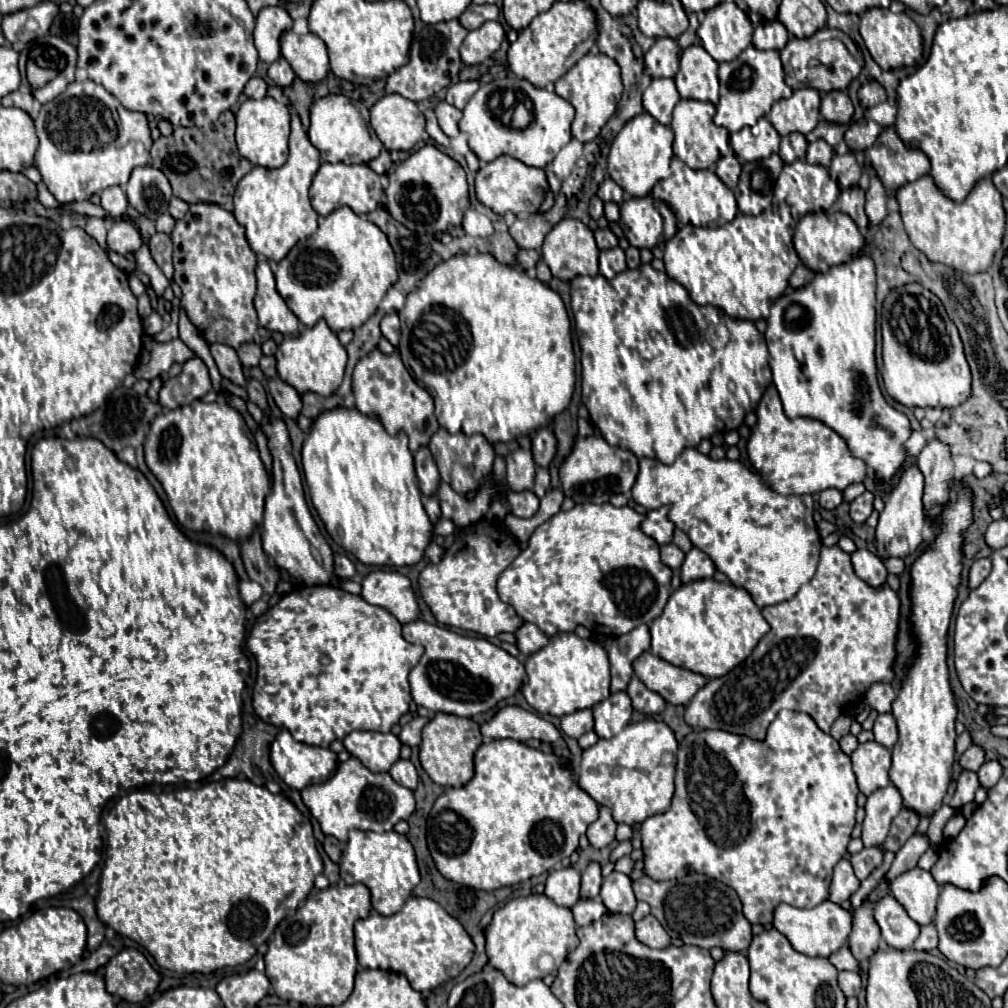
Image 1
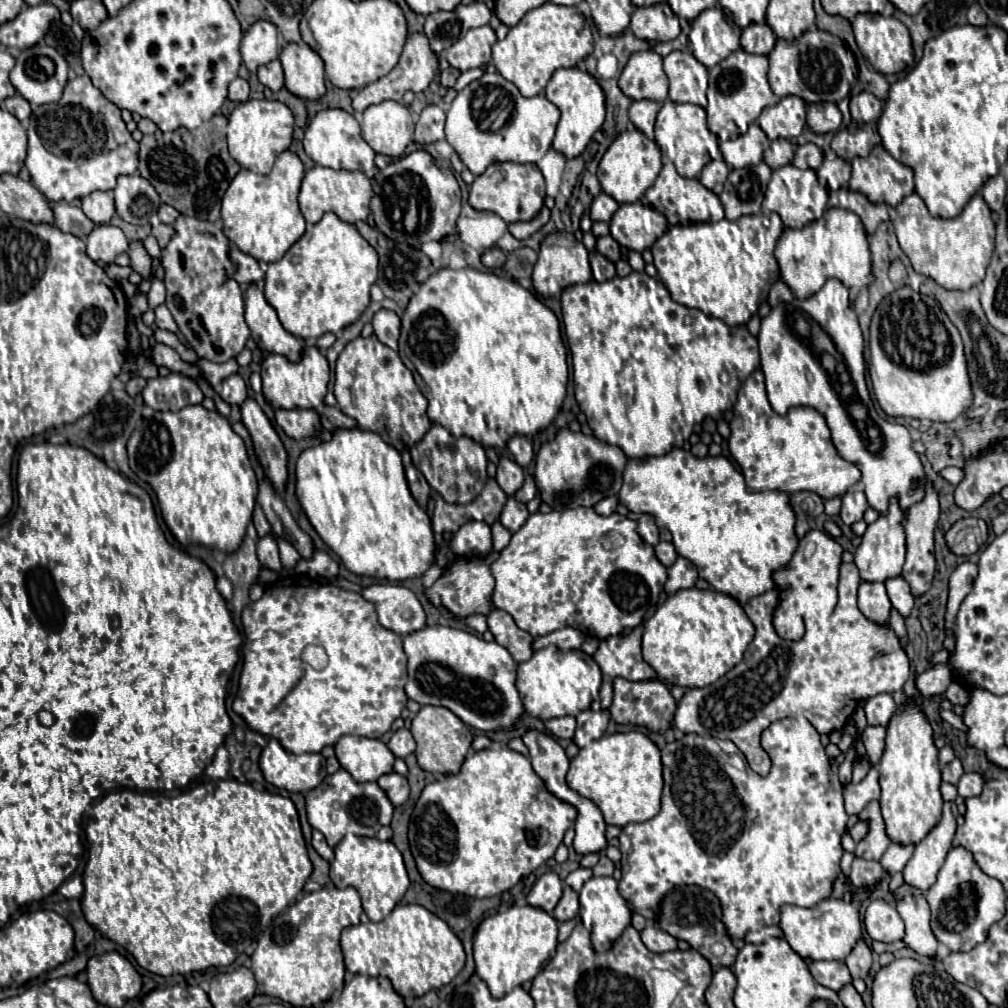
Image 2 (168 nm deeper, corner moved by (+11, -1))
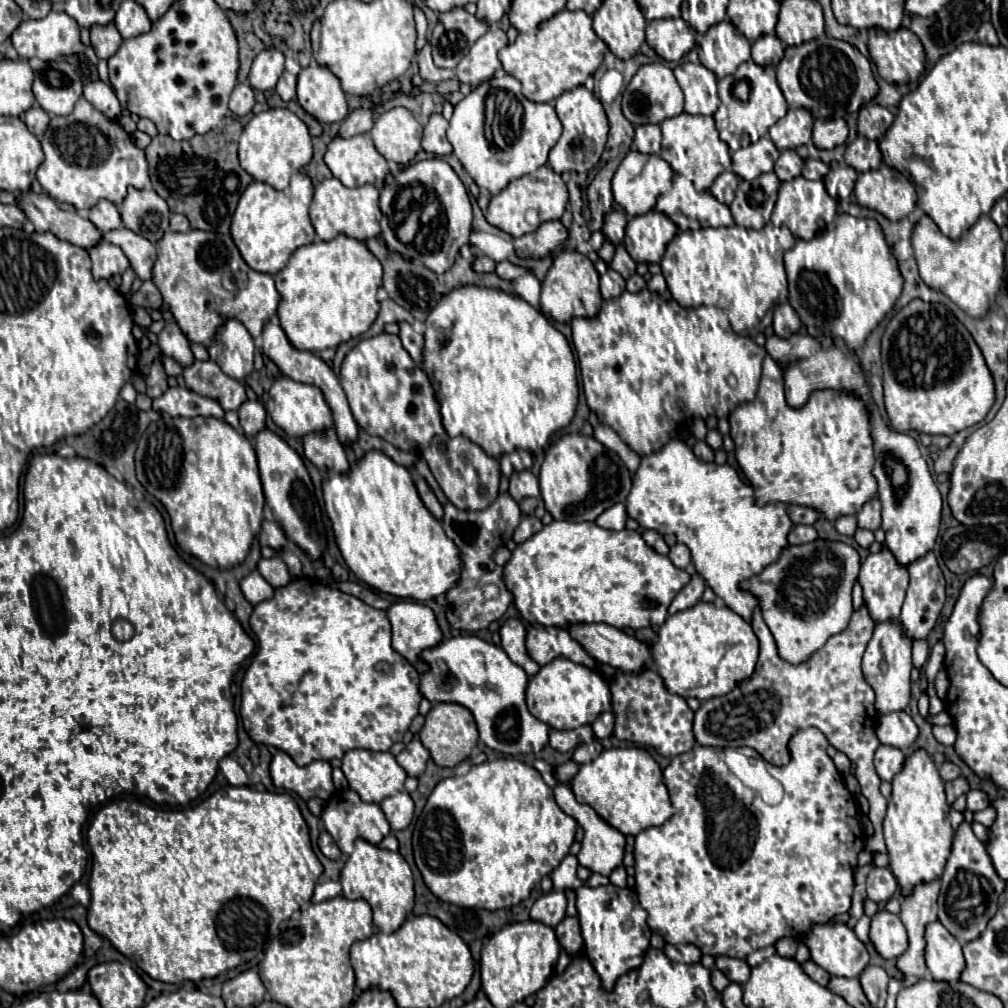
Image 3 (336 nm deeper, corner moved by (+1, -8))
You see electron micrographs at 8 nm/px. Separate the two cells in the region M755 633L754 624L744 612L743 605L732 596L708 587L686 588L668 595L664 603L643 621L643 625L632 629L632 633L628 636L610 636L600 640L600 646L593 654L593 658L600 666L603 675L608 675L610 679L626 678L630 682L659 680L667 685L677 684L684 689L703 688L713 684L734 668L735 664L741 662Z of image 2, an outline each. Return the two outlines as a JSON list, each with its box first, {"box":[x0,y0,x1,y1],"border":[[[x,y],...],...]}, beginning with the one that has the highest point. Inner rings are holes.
[{"box":[641,587,755,689],"border":[[[708,587],[686,588],[668,595],[664,603],[643,621],[641,653],[643,660],[654,668],[659,678],[662,678],[667,685],[677,684],[684,689],[703,688],[713,684],[734,668],[735,664],[741,662],[755,633],[754,624],[744,612],[743,605],[732,596]]]},{"box":[593,625,664,683],"border":[[[643,625],[632,629],[632,633],[628,634],[628,636],[610,636],[610,638],[600,640],[600,646],[598,646],[596,653],[593,654],[593,658],[596,660],[598,666],[600,666],[604,676],[608,675],[610,679],[617,677],[626,678],[626,680],[630,680],[630,682],[659,680],[659,682],[664,683],[664,680],[659,678],[654,668],[651,668],[651,666],[643,660],[641,653],[642,635]]]}]

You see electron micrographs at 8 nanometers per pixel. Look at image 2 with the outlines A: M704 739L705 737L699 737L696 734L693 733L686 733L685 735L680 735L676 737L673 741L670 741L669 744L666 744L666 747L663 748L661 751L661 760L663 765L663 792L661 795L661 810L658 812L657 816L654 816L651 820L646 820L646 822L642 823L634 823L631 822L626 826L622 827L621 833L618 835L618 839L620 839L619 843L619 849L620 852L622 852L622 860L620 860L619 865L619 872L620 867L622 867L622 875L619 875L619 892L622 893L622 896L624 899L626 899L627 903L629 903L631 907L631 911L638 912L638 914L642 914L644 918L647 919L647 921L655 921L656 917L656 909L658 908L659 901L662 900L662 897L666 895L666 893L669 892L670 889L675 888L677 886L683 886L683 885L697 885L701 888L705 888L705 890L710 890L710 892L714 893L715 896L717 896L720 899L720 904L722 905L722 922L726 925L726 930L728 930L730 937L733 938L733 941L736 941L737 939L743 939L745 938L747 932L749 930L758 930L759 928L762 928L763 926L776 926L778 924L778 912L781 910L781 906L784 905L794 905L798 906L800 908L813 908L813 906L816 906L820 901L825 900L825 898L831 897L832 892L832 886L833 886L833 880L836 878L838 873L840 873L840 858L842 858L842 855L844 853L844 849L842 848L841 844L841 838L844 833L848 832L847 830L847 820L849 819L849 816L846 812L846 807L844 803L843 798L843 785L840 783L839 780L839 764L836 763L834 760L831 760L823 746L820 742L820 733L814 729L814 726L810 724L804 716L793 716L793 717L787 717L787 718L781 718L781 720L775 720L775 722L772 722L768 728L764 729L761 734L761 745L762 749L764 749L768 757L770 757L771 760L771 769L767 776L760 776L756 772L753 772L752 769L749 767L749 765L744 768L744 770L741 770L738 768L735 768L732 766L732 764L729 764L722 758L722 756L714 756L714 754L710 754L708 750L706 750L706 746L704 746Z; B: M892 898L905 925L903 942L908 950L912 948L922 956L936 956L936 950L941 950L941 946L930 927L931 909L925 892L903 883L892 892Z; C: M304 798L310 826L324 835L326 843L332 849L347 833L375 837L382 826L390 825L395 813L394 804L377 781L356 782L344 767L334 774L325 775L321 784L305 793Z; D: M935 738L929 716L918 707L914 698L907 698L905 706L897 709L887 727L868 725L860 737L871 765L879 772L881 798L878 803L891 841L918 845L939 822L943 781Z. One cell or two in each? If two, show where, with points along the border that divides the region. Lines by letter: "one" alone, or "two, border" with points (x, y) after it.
A: one
B: one
C: one
D: two, border (887, 727), (884, 748), (877, 766)

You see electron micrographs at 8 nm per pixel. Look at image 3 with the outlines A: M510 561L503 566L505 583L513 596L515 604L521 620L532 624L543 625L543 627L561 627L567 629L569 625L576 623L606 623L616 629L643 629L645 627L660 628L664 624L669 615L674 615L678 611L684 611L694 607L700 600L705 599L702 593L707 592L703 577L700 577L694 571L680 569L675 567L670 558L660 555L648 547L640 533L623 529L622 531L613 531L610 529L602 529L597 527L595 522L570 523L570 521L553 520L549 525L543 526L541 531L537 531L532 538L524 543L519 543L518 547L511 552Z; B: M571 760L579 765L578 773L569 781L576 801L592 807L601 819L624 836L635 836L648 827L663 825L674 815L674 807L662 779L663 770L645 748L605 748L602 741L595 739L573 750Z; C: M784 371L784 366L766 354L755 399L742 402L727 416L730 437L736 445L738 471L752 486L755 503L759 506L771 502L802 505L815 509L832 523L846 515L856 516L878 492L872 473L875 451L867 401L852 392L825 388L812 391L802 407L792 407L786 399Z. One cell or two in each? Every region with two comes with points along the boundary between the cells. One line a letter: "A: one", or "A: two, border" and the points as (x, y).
A: two, border (692, 571), (690, 579), (669, 603), (667, 607), (669, 614)
B: two, border (605, 748), (591, 761), (579, 766)
C: one

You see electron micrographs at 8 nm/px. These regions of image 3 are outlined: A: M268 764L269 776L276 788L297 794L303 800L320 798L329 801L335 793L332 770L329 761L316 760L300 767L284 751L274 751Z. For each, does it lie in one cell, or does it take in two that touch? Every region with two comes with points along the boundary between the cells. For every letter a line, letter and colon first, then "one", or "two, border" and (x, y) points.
A: one

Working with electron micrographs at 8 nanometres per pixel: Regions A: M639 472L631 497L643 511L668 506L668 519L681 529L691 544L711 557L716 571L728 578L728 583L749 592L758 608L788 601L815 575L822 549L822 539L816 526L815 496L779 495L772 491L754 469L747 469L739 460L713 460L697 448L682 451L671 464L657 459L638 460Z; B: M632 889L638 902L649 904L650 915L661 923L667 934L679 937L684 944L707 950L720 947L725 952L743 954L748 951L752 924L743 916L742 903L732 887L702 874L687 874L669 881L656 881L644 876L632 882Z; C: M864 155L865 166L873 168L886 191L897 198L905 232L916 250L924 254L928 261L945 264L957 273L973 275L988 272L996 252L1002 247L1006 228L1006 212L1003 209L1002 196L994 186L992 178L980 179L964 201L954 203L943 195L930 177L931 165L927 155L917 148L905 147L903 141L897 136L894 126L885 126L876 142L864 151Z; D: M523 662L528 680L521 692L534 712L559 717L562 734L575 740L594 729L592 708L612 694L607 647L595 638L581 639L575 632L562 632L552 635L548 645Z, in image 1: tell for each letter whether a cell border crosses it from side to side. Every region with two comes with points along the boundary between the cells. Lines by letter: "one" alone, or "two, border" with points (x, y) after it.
A: one
B: one
C: two, border (929, 174), (927, 173), (915, 180), (906, 182), (895, 194)
D: two, border (591, 708), (576, 710), (569, 714), (564, 714), (560, 718)

